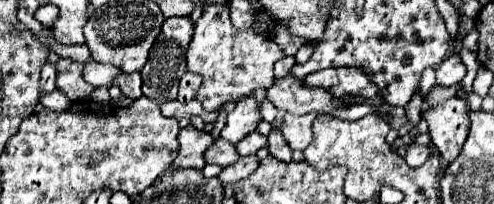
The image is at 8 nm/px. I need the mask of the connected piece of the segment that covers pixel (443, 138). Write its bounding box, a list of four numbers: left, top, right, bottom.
[423,96,469,162]

